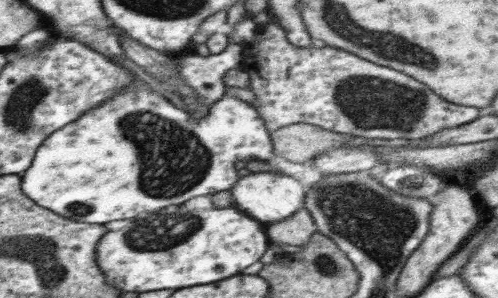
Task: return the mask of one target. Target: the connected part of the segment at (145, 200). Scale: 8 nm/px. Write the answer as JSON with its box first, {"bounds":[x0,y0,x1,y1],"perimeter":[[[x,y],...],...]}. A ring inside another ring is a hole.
{"bounds":[23,77,272,225],"perimeter":[[[136,77],[136,81],[128,83],[118,95],[84,113],[46,140],[38,150],[34,168],[23,172],[23,191],[36,204],[64,214],[66,218],[104,225],[114,220],[136,218],[142,212],[170,212],[192,198],[230,191],[238,180],[234,162],[246,161],[246,158],[266,161],[272,158],[272,150],[269,130],[260,113],[249,103],[226,93],[211,109],[210,116],[196,120]]]}

